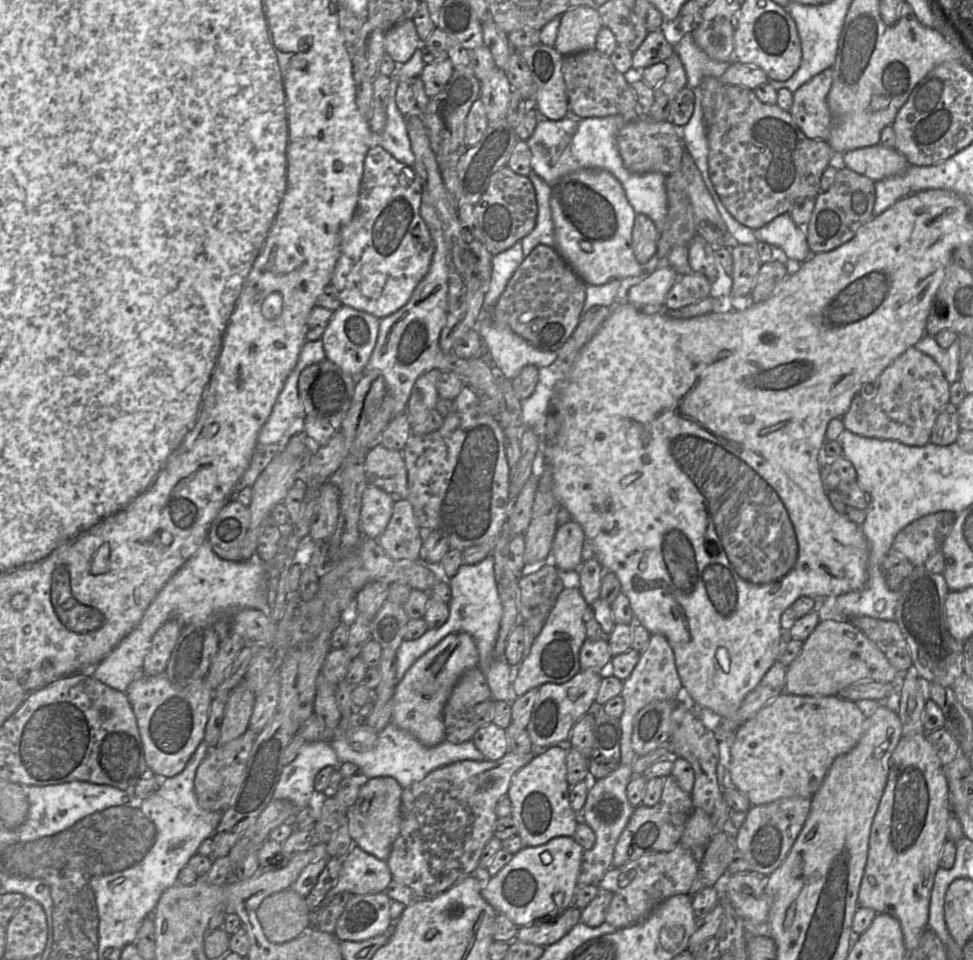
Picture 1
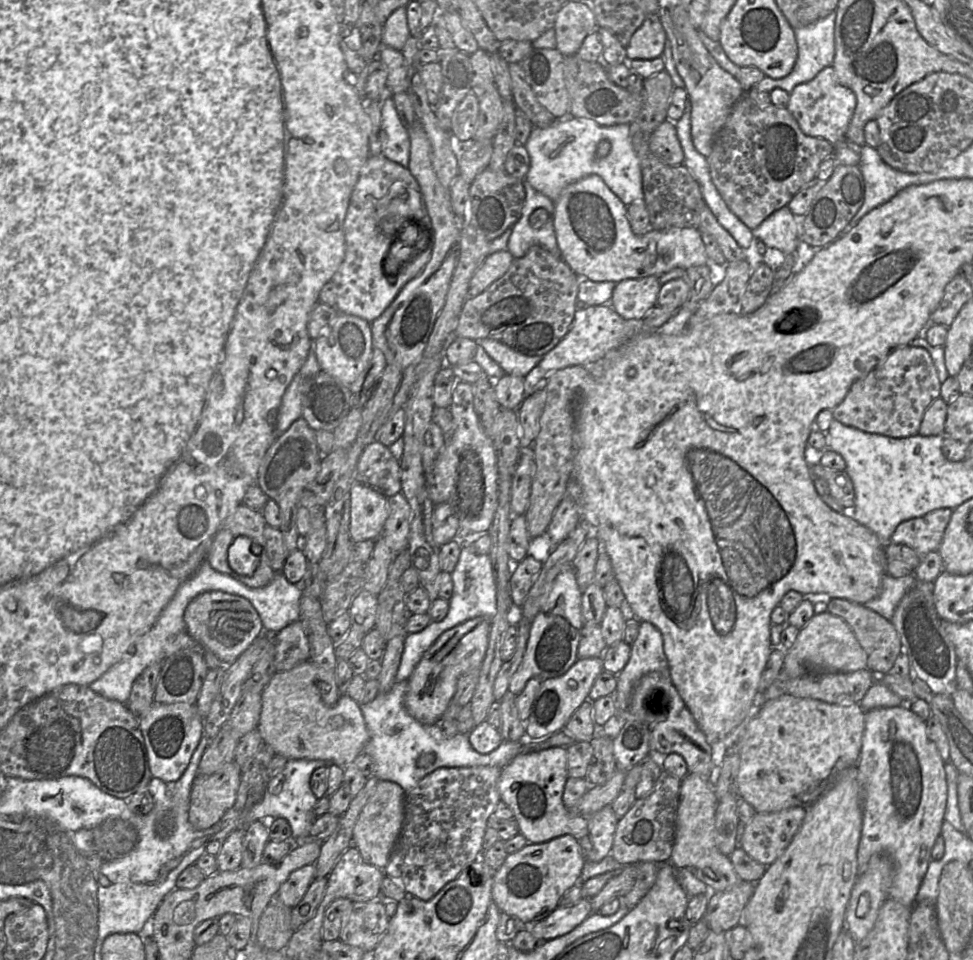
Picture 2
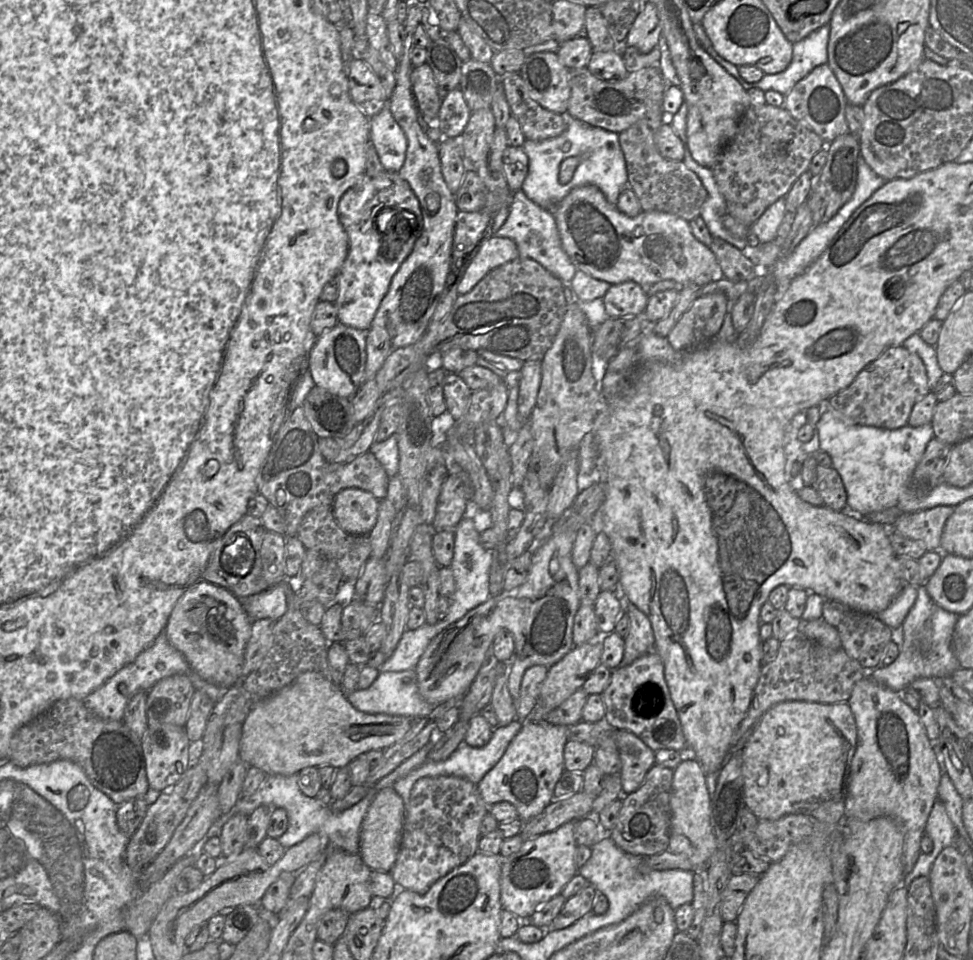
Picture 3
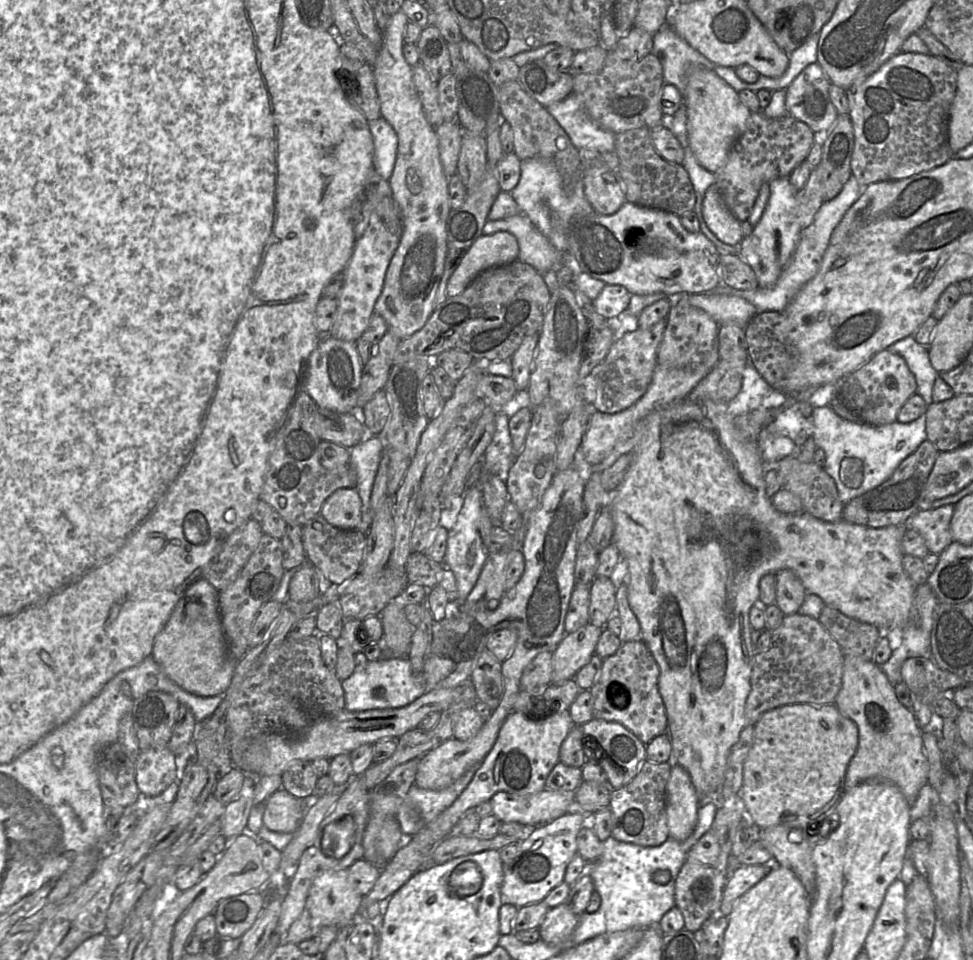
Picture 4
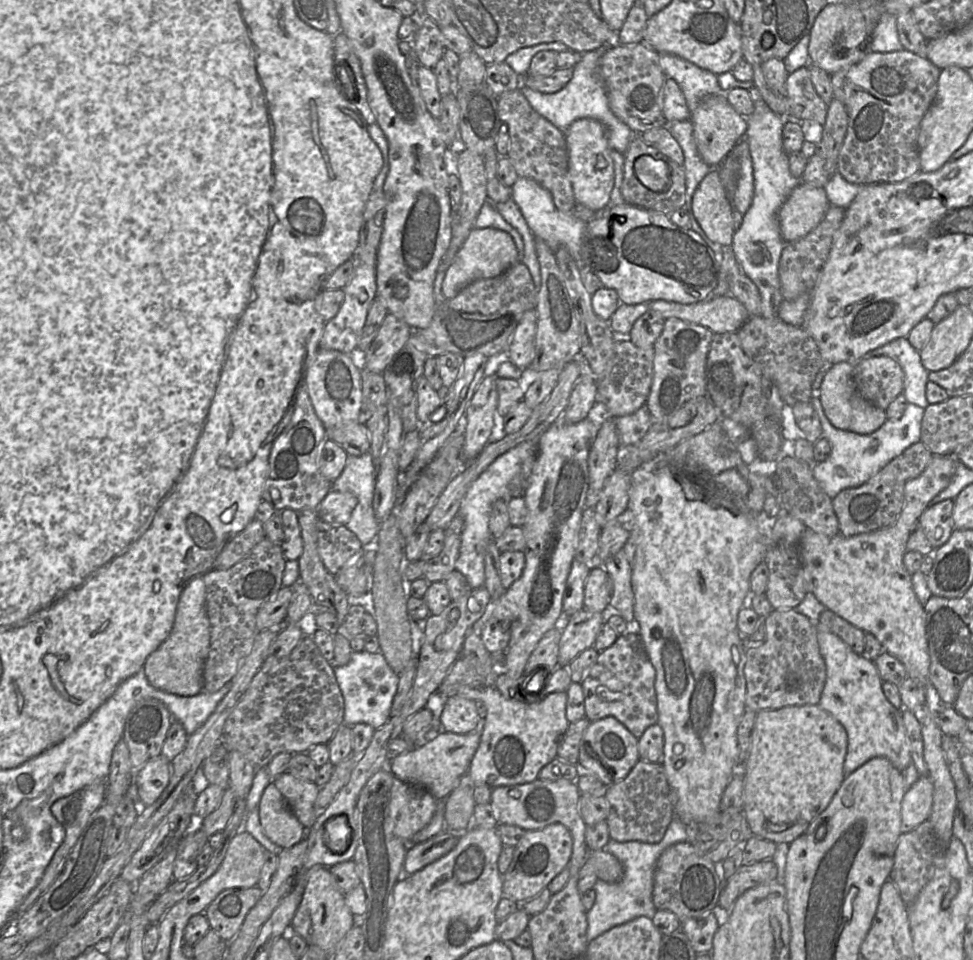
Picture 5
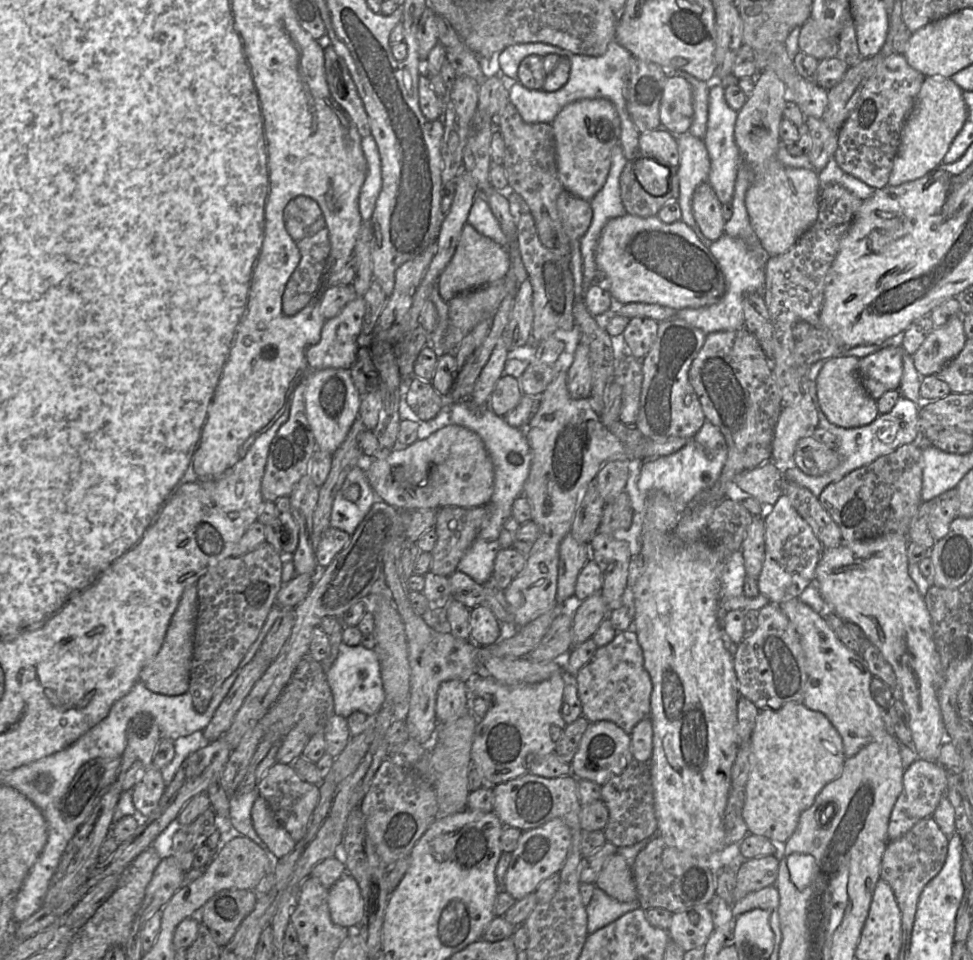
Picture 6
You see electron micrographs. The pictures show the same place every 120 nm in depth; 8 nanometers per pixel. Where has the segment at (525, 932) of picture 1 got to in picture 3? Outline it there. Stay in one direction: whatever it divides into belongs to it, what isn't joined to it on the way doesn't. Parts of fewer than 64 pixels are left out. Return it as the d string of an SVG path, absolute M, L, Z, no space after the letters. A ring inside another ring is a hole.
M592 885L583 888L575 896L566 900L560 913L551 922L549 927L544 930L567 928L583 916L592 913L597 894L597 890Z

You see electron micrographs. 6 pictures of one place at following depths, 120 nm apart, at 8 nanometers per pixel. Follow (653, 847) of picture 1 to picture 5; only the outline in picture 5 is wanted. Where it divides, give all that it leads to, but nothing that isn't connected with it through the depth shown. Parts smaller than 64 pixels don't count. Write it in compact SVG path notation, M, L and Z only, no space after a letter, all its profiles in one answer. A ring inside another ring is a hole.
M639 759L624 779L605 789L604 796L609 803L606 822L609 827L610 839L617 842L658 843L663 839L674 818L671 787L660 762L651 763Z

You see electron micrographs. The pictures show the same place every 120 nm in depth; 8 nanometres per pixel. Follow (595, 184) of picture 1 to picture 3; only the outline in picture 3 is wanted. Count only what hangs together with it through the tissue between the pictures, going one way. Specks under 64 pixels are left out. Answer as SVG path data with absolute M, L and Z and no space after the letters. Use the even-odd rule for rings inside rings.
M594 185L573 189L560 202L554 217L562 248L576 270L611 285L634 281L642 287L649 287L659 281L673 280L702 287L712 281L713 271L720 267L711 248L693 236L687 220L659 211L641 211L635 217L628 217L616 205L609 203L601 190Z

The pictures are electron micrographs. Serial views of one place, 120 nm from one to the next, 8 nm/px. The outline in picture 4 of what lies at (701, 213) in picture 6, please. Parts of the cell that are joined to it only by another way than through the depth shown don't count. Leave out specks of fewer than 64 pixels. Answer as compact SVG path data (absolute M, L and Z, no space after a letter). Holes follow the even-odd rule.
M711 185L705 192L702 216L711 232L723 243L740 245L744 238L741 222L726 206L718 185Z

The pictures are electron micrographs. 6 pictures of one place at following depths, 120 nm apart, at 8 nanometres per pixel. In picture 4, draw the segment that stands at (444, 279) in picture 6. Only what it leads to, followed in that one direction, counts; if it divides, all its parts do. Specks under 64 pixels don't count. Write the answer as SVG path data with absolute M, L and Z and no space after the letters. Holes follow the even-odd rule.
M509 232L481 235L451 274L447 284L448 297L461 294L481 272L518 261L518 253L517 239Z

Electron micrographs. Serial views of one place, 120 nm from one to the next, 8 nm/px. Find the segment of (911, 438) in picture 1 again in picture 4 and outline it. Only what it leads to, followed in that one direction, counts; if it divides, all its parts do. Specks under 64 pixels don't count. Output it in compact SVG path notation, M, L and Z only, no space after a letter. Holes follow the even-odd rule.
M889 349L875 354L838 384L838 398L856 415L856 420L877 426L897 421L902 406L916 393L917 382L905 359Z

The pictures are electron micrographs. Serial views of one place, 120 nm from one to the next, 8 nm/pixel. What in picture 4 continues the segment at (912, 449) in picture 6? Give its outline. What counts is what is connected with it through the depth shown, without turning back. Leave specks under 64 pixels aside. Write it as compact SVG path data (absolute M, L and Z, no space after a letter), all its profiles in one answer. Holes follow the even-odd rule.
M927 439L907 456L893 474L879 486L863 493L844 505L842 519L872 528L907 525L913 515L927 510L925 486L940 451Z

